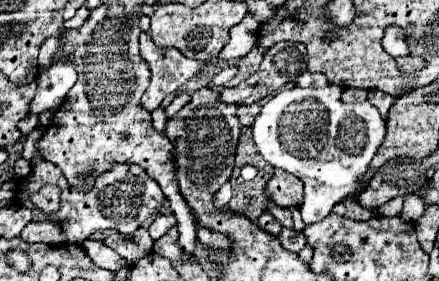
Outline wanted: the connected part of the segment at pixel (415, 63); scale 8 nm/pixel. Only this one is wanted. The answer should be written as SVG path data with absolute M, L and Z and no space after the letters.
M410 55L397 57L396 62L397 65L399 65L399 69L401 69L401 71L405 71L405 73L411 73L411 71L415 71L415 69L421 69L421 67L423 67L423 58L421 57L412 57Z

